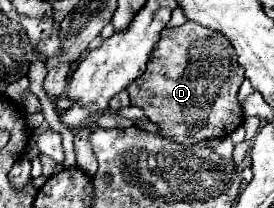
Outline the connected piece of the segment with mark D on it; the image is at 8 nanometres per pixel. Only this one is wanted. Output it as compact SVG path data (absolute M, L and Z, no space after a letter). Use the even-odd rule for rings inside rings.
M186 22L178 28L164 28L154 52L148 60L146 72L128 86L130 104L144 110L144 116L160 128L160 132L180 144L198 144L202 140L212 138L226 138L244 122L242 106L236 98L240 84L244 82L244 70L236 62L236 54L232 44L220 34L210 28L198 26L196 22Z

